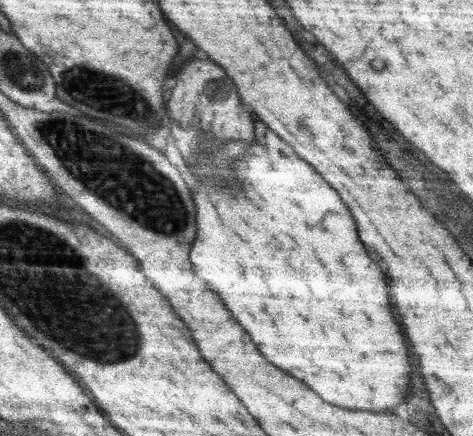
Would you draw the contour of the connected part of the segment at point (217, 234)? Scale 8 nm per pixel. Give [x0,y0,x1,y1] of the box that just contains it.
[190,136,410,412]

